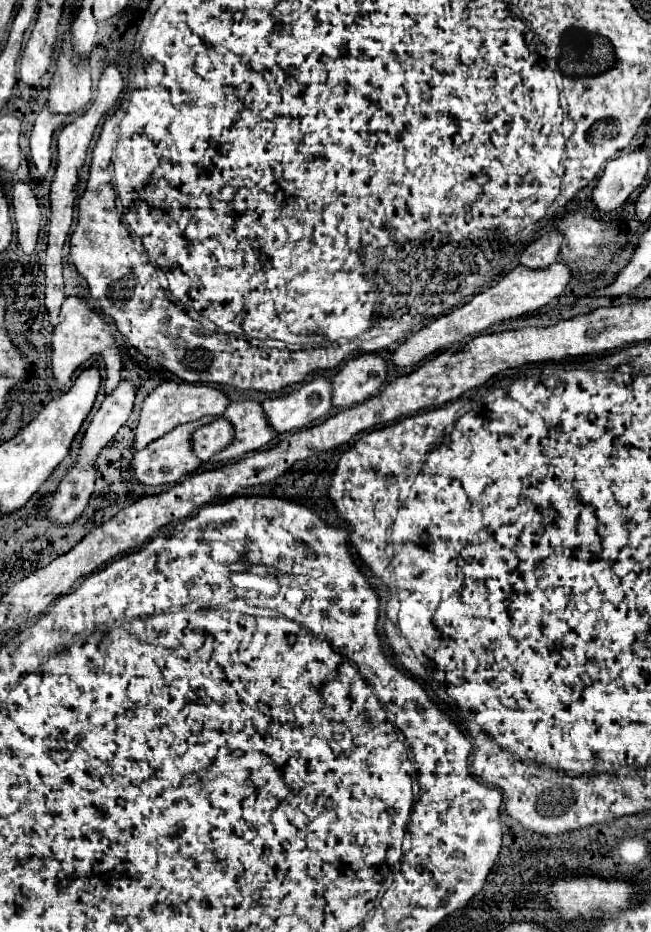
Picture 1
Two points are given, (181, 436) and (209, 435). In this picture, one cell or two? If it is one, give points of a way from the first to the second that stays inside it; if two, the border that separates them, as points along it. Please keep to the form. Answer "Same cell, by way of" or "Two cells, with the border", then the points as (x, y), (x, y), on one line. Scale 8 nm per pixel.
Two cells, with the border (204, 464), (195, 453), (195, 448), (192, 446), (192, 436), (197, 429), (208, 425), (210, 422), (215, 422), (216, 417)

